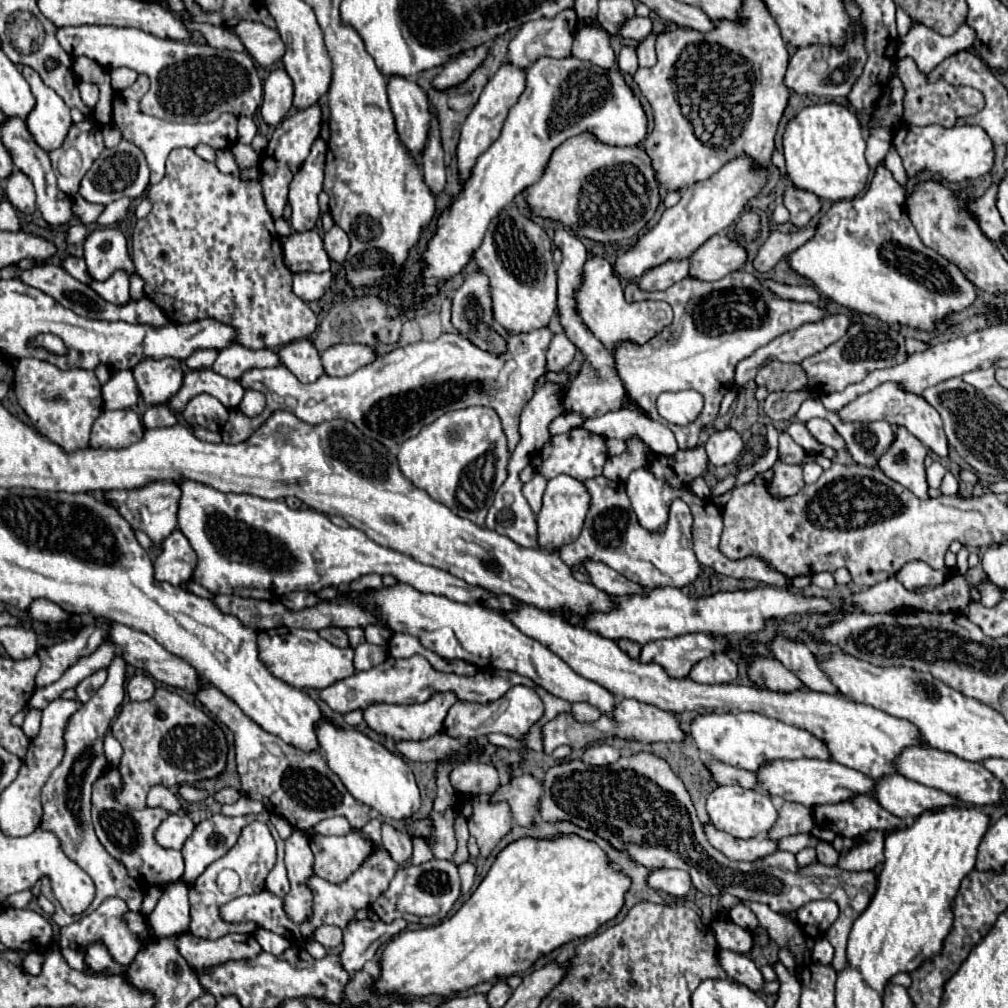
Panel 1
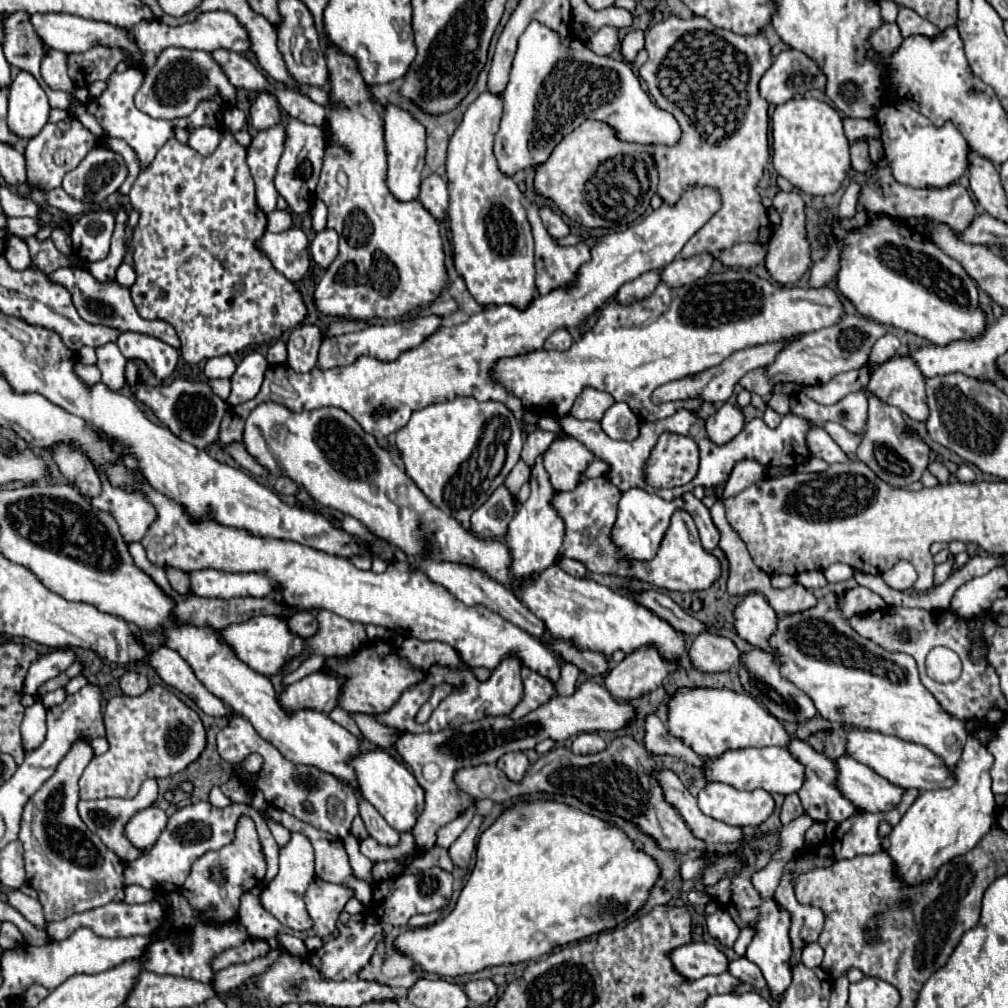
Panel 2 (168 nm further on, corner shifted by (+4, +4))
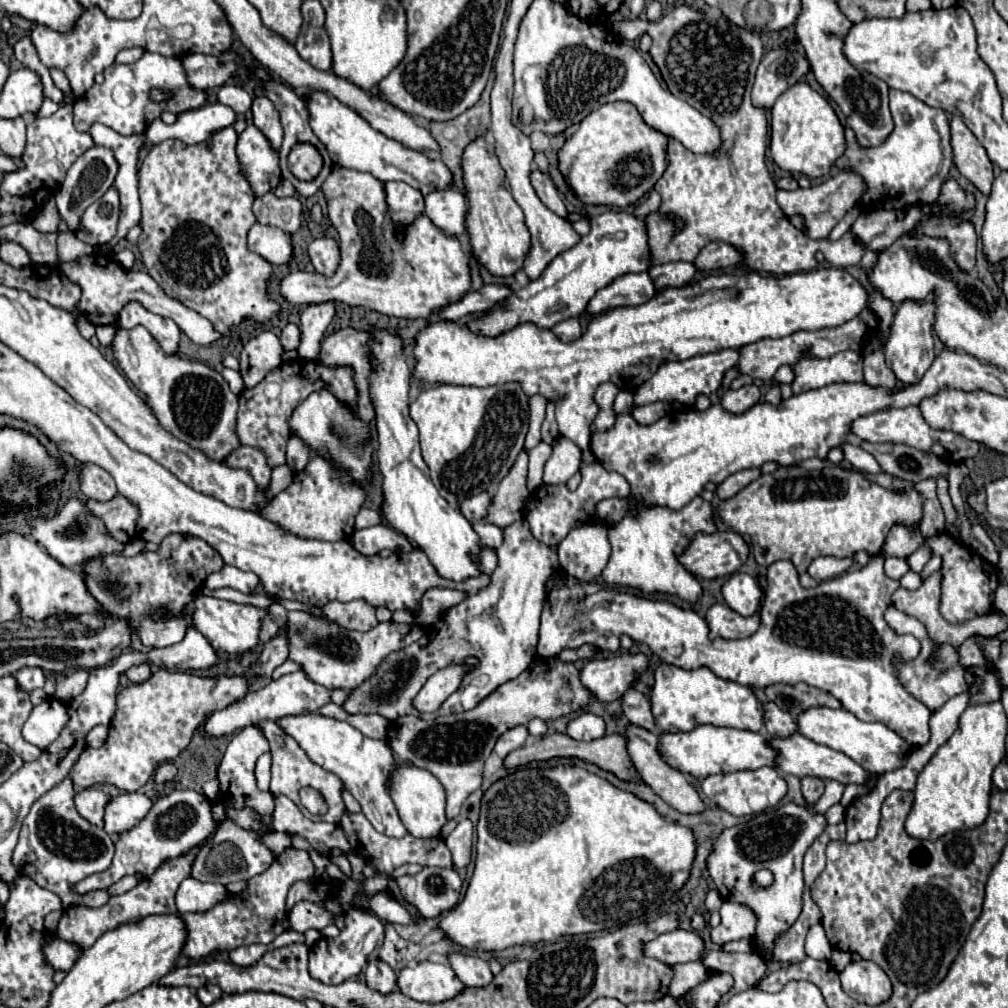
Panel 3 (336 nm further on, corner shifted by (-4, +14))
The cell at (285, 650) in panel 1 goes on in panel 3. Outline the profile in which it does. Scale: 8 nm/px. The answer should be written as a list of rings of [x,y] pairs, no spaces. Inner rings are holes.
[[[196,596],[194,606],[196,610],[192,614],[192,624],[214,644],[214,648],[236,656],[240,654],[258,656],[262,652],[264,642],[260,634],[262,634],[262,624],[266,620],[264,608],[256,608],[252,604],[236,604],[236,602],[206,598],[206,596]]]

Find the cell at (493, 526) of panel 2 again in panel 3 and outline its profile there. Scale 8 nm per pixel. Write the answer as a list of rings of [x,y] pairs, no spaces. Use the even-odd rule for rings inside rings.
[[[482,492],[478,496],[472,496],[470,500],[464,500],[460,504],[460,512],[466,516],[466,520],[478,522],[478,520],[484,520],[484,516],[488,514],[488,506],[490,504],[492,504],[492,494],[490,492]]]

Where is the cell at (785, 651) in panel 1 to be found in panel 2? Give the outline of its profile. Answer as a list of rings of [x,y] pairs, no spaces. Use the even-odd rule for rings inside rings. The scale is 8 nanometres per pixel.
[[[756,592],[742,596],[734,608],[734,630],[750,646],[770,652],[768,636],[776,630],[776,614],[766,598]]]

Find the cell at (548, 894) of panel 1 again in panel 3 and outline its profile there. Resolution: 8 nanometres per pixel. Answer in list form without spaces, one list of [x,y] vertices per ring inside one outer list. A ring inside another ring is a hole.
[[[560,766],[552,770],[534,770],[534,768],[520,768],[516,772],[510,772],[504,780],[498,780],[488,788],[488,792],[482,798],[482,812],[476,826],[478,842],[476,842],[476,868],[470,878],[468,890],[464,894],[464,900],[446,912],[442,920],[438,922],[438,928],[444,932],[444,936],[462,948],[470,950],[482,950],[482,952],[496,952],[506,950],[518,944],[538,944],[538,942],[556,942],[562,936],[570,934],[586,934],[586,932],[598,932],[598,930],[612,930],[624,924],[630,924],[632,920],[644,918],[646,914],[654,912],[658,906],[662,906],[662,900],[668,902],[674,892],[682,888],[690,874],[690,866],[694,860],[696,844],[694,834],[674,822],[666,822],[652,804],[642,802],[634,794],[628,794],[624,790],[614,788],[604,778],[598,778],[582,768],[576,766]]]

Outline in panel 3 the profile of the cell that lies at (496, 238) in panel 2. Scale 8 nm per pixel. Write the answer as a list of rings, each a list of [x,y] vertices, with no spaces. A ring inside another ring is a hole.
[[[486,132],[476,136],[462,152],[462,176],[466,186],[466,232],[470,238],[472,254],[492,276],[514,276],[524,268],[532,240],[524,222],[524,212],[516,204],[510,188],[506,186],[506,172],[498,156],[486,142]]]

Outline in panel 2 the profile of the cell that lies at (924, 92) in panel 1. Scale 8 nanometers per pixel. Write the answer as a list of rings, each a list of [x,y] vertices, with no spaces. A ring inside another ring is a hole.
[[[882,22],[882,26],[874,30],[874,34],[870,34],[870,46],[884,54],[892,54],[900,46],[900,42],[902,34],[894,22]]]

